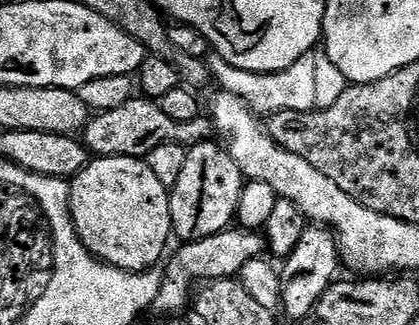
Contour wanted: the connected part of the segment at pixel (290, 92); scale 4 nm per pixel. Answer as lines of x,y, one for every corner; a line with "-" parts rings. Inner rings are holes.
212,51
205,59
212,79
219,86
241,99
259,116
270,116
277,111
309,111
316,107
316,53
306,54
289,68
275,73
253,73
229,64
217,52

